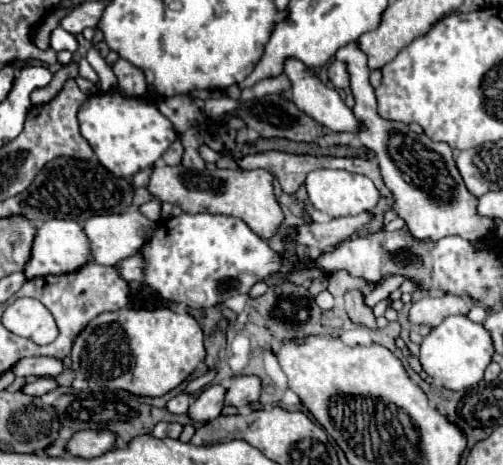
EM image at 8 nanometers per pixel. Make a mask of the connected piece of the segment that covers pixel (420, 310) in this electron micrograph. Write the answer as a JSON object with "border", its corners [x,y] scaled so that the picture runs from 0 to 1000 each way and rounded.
{"border":[[[841,637],[829,645],[813,667],[813,692],[817,697],[845,697],[853,705],[873,701],[889,680],[905,675],[928,675],[932,671],[932,645],[913,637]]]}

